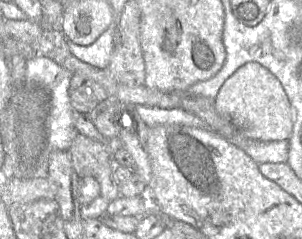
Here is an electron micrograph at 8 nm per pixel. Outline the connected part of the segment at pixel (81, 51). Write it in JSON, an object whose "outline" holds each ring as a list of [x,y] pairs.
{"outline":[[[117,17],[108,28],[109,30],[105,35],[100,35],[89,46],[80,46],[67,39],[69,51],[82,62],[99,69],[106,69],[115,45]]]}

